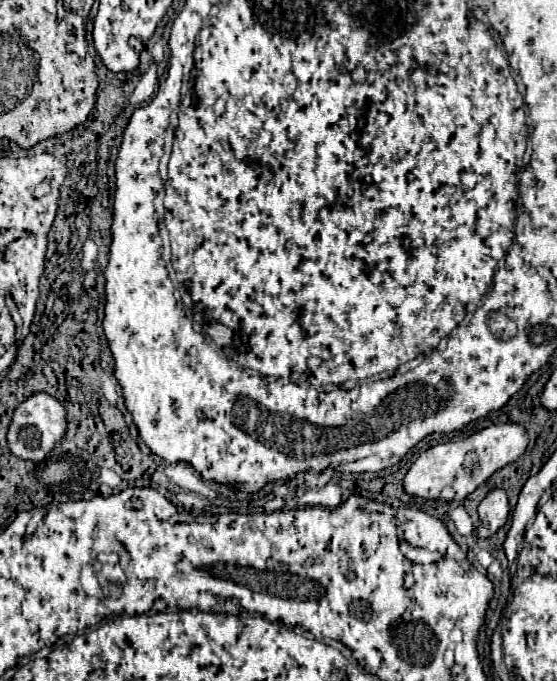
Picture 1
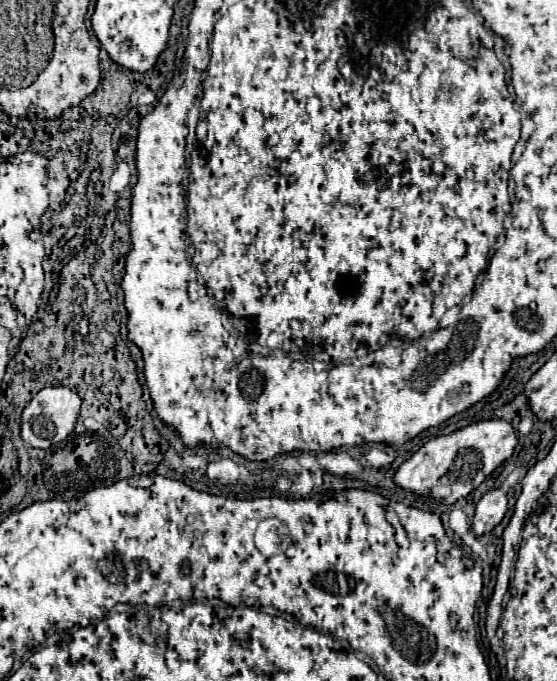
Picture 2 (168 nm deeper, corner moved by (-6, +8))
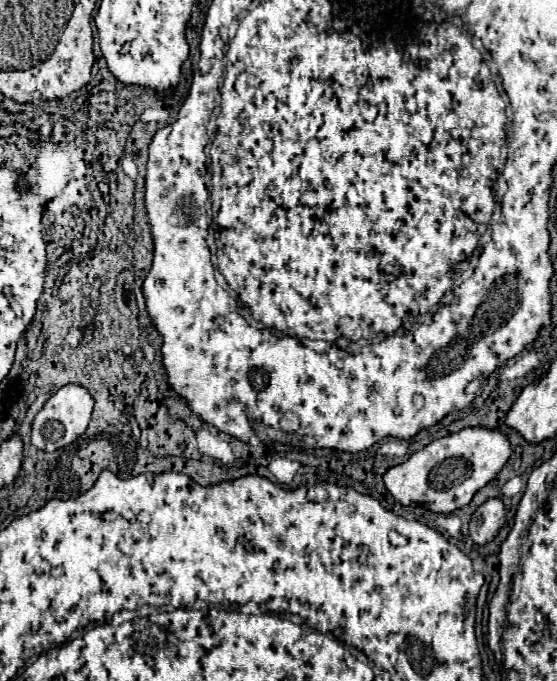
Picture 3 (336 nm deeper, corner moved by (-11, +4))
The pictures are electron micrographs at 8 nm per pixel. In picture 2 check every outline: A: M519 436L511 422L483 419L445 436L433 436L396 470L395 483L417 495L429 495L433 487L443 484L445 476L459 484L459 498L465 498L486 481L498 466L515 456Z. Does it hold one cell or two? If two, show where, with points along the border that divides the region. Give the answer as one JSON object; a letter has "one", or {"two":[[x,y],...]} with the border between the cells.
{"A":"one"}

